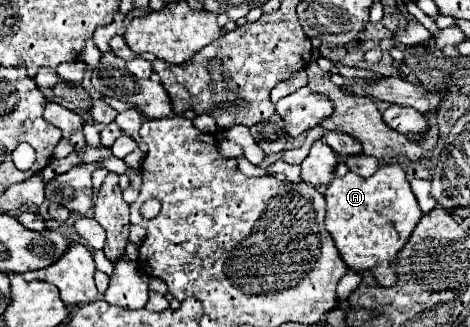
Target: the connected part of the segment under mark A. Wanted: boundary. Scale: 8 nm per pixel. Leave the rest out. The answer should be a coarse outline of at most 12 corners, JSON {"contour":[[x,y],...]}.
{"contour":[[398,163],[328,185],[326,229],[352,271],[390,261],[422,211]]}

